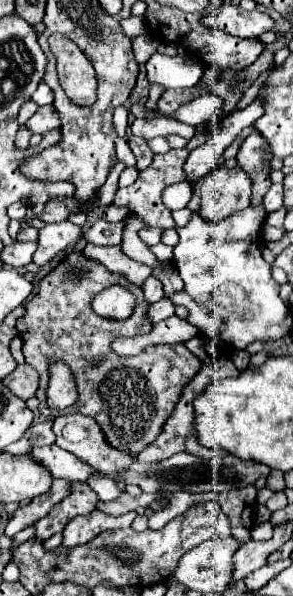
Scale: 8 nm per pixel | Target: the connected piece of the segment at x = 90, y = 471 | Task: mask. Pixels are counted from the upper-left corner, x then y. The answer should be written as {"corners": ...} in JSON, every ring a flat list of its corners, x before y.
{"corners":[[56,444,52,446,42,446,42,448,30,448,28,452,32,460,36,460,40,466,44,466,52,478,64,478,64,480,76,480,76,482,88,482,92,476,106,478,100,470,92,468,88,462,80,460,78,456,64,452]]}

